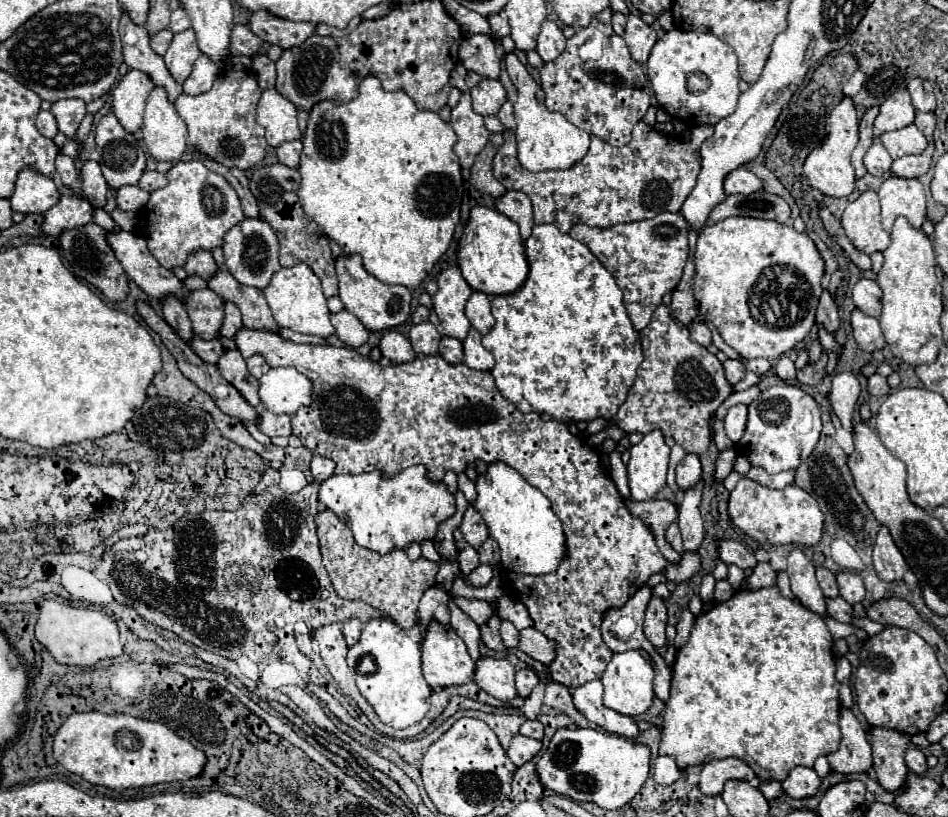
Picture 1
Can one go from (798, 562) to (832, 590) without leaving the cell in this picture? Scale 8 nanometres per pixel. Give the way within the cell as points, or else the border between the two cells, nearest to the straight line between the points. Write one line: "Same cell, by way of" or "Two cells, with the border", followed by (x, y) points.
Two cells, with the border (817, 567), (815, 575), (818, 579), (820, 588), (822, 589), (825, 598)

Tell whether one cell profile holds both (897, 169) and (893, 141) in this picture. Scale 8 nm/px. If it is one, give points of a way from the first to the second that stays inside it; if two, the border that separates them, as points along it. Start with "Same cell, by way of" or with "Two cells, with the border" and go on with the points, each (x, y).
Two cells, with the border (893, 159), (902, 158), (902, 156), (916, 155), (922, 153), (926, 149), (926, 146), (928, 145), (928, 139)

